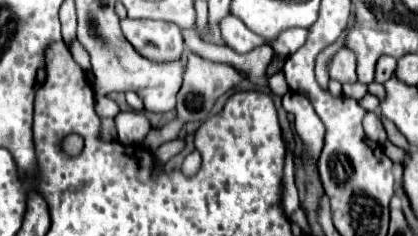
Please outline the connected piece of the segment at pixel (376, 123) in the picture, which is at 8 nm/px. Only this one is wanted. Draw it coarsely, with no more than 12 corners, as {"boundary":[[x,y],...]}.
{"boundary":[[373,112],[363,119],[366,136],[377,143],[385,143],[386,130]]}

